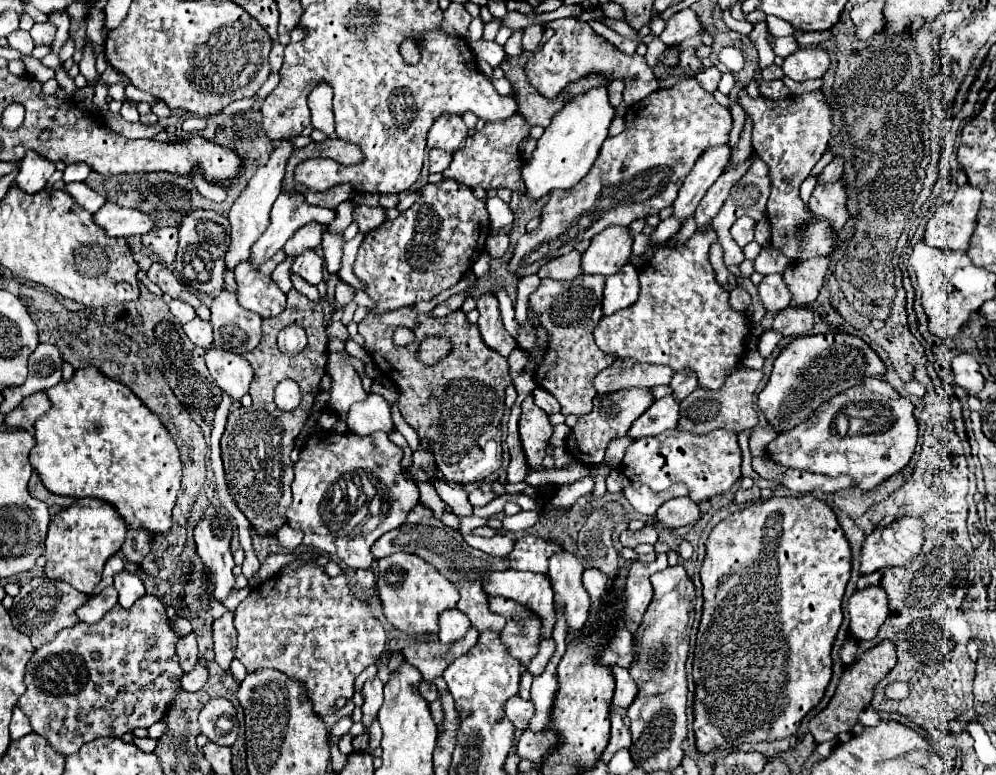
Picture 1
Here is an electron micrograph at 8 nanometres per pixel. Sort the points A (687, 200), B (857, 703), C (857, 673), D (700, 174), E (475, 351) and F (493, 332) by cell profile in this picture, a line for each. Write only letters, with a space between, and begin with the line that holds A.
A D
B C
E
F

